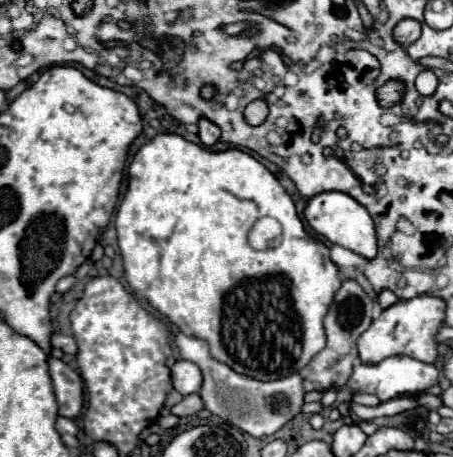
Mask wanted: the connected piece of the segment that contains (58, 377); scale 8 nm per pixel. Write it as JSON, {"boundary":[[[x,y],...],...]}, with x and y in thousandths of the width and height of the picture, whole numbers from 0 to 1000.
{"boundary":[[[108,781],[108,816],[117,829],[117,851],[130,886],[130,908],[148,917],[170,917],[183,895],[183,834],[170,812],[148,794]]]}

